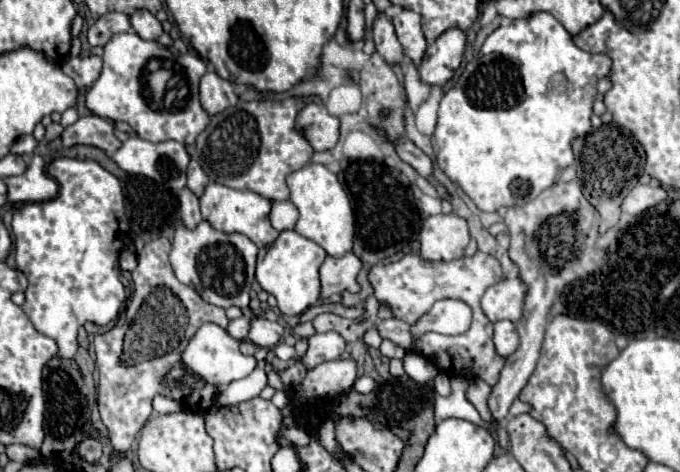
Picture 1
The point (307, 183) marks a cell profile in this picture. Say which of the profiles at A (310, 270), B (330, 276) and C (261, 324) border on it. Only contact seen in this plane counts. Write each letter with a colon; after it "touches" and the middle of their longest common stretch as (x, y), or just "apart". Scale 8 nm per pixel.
A: touches (311, 239)
B: touches (339, 256)
C: apart

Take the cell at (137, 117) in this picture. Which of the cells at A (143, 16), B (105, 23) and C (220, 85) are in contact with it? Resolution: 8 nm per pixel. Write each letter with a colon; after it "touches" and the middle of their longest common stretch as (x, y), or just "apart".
A: touches (142, 37)
B: touches (117, 33)
C: touches (204, 108)

